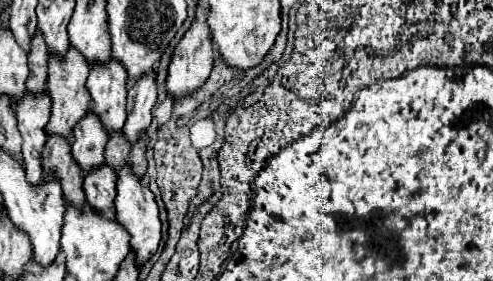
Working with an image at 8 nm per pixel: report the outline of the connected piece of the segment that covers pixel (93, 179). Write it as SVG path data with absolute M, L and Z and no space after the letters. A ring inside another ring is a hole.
M109 164L97 166L95 170L89 170L85 174L85 196L87 202L101 212L111 212L113 200L115 200L115 182L117 182L117 172L113 172L113 168L109 168Z

